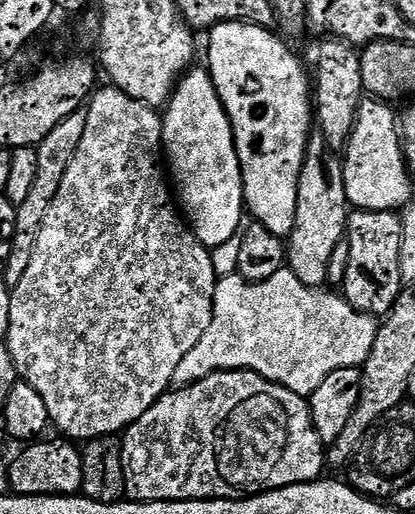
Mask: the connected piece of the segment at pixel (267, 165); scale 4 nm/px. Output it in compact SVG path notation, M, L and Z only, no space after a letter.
M225 22L219 24L216 28L210 29L207 40L207 61L206 67L211 73L211 80L215 84L217 94L221 98L223 108L227 111L227 117L231 119L231 129L235 135L235 145L237 146L237 158L241 162L241 174L243 175L243 202L246 211L249 213L250 219L265 229L282 238L291 236L291 231L295 225L297 218L297 186L301 178L301 166L303 159L307 153L307 142L311 138L313 131L313 84L309 79L309 72L303 69L303 64L297 57L291 53L291 48L287 44L282 44L281 41L275 37L276 33L269 28L262 28L256 24L242 24L241 22Z

